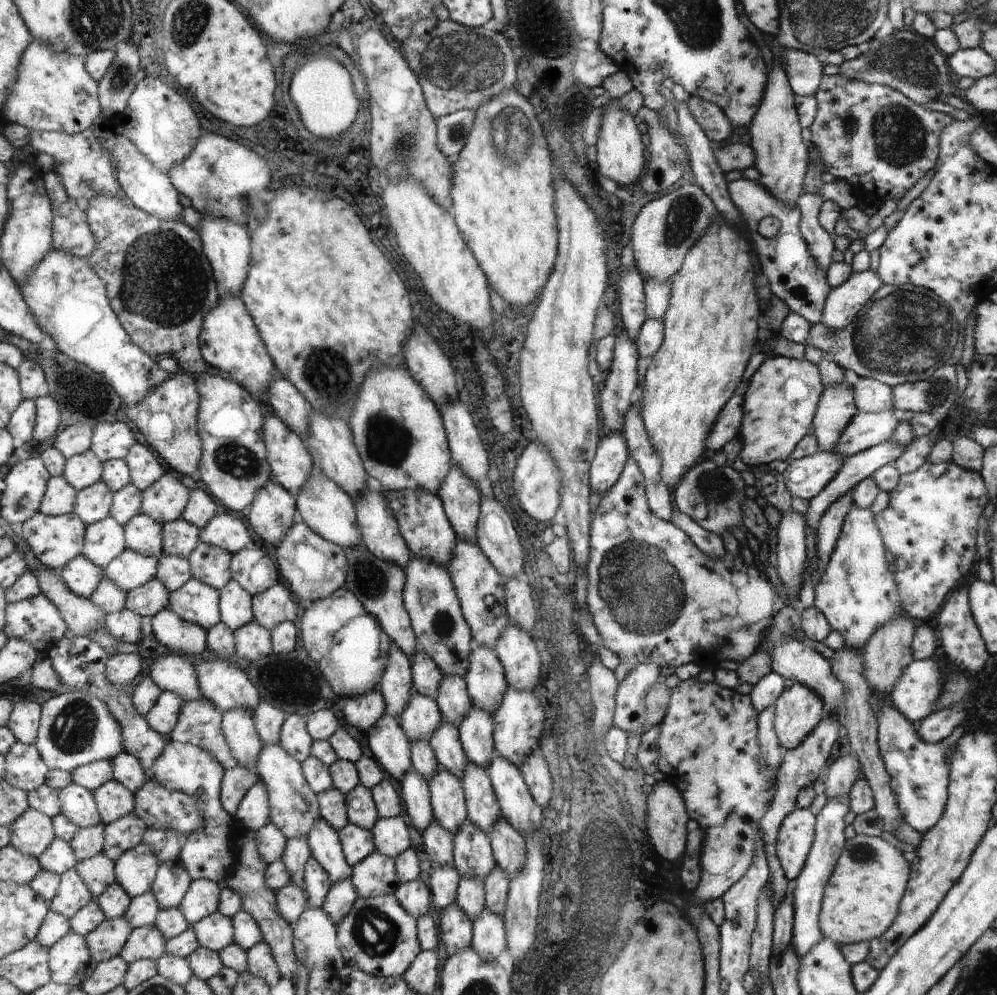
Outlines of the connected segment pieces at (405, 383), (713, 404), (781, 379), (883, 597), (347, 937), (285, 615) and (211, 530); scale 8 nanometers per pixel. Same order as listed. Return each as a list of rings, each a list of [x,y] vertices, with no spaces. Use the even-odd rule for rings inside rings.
[[[407,367],[372,368],[349,423],[367,476],[379,480],[384,491],[414,487],[437,493],[443,486],[452,460],[442,413]]]
[[[718,216],[688,251],[680,270],[671,278],[670,306],[662,319],[663,342],[646,370],[641,412],[650,442],[662,460],[660,476],[671,491],[684,478],[684,472],[706,454],[704,442],[707,442],[726,402],[742,382],[742,374],[752,356],[758,332],[756,318],[760,314],[754,274],[754,264],[746,252],[744,238]]]
[[[768,355],[748,383],[744,395],[739,457],[746,466],[789,460],[796,444],[810,432],[822,394],[819,368],[806,358]]]
[[[854,505],[854,508],[848,512],[847,519],[842,524],[840,538],[836,543],[834,552],[825,566],[824,575],[821,576],[818,584],[814,588],[815,598],[814,606],[822,611],[824,618],[828,621],[831,630],[836,630],[842,635],[844,644],[854,650],[867,646],[871,636],[888,624],[888,620],[896,620],[896,616],[904,616],[903,602],[899,590],[896,590],[894,578],[888,572],[886,560],[884,560],[884,542],[883,536],[879,532],[878,524],[874,524],[874,516],[870,510],[862,510]]]
[[[395,895],[374,898],[358,897],[348,916],[338,922],[338,943],[342,947],[343,963],[370,976],[403,976],[420,951],[418,920],[399,903]]]
[[[276,583],[254,597],[255,621],[269,631],[282,622],[294,622],[298,616],[298,606],[292,600],[291,590]]]
[[[230,512],[218,514],[201,532],[204,542],[228,549],[232,554],[242,551],[250,542],[246,526],[242,528],[240,518],[236,518]]]

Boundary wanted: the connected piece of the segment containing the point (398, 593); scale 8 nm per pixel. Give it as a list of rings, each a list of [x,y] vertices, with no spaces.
[[[364,544],[356,548],[347,548],[347,582],[346,587],[355,597],[359,597],[360,604],[363,604],[364,610],[383,628],[383,631],[391,637],[396,646],[407,653],[409,657],[419,651],[418,637],[411,625],[411,617],[407,612],[406,604],[403,600],[404,587],[407,578],[405,569],[394,562],[388,562],[377,557],[375,553],[370,552]]]

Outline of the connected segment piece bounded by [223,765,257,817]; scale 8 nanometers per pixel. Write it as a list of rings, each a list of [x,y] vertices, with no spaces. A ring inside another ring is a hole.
[[[240,765],[233,769],[227,769],[227,775],[223,782],[223,803],[224,808],[233,817],[240,810],[240,802],[256,779],[257,776],[253,771],[246,770]]]

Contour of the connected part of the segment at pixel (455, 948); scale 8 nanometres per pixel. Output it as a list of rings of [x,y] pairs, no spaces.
[[[458,904],[442,910],[437,919],[440,938],[446,948],[447,954],[462,952],[472,947],[473,922],[464,914]]]

